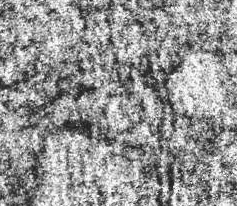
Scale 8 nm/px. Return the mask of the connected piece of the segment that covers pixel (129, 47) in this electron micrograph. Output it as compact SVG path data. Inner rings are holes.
M128 23L110 49L116 63L140 63L142 55L146 53L146 35L142 25Z

